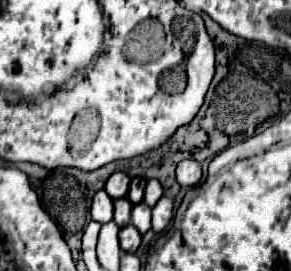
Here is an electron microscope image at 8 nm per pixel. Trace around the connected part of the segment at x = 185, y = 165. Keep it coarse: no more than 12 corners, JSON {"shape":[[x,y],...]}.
{"shape":[[182,160],[176,168],[180,186],[196,186],[202,166],[196,160]]}

